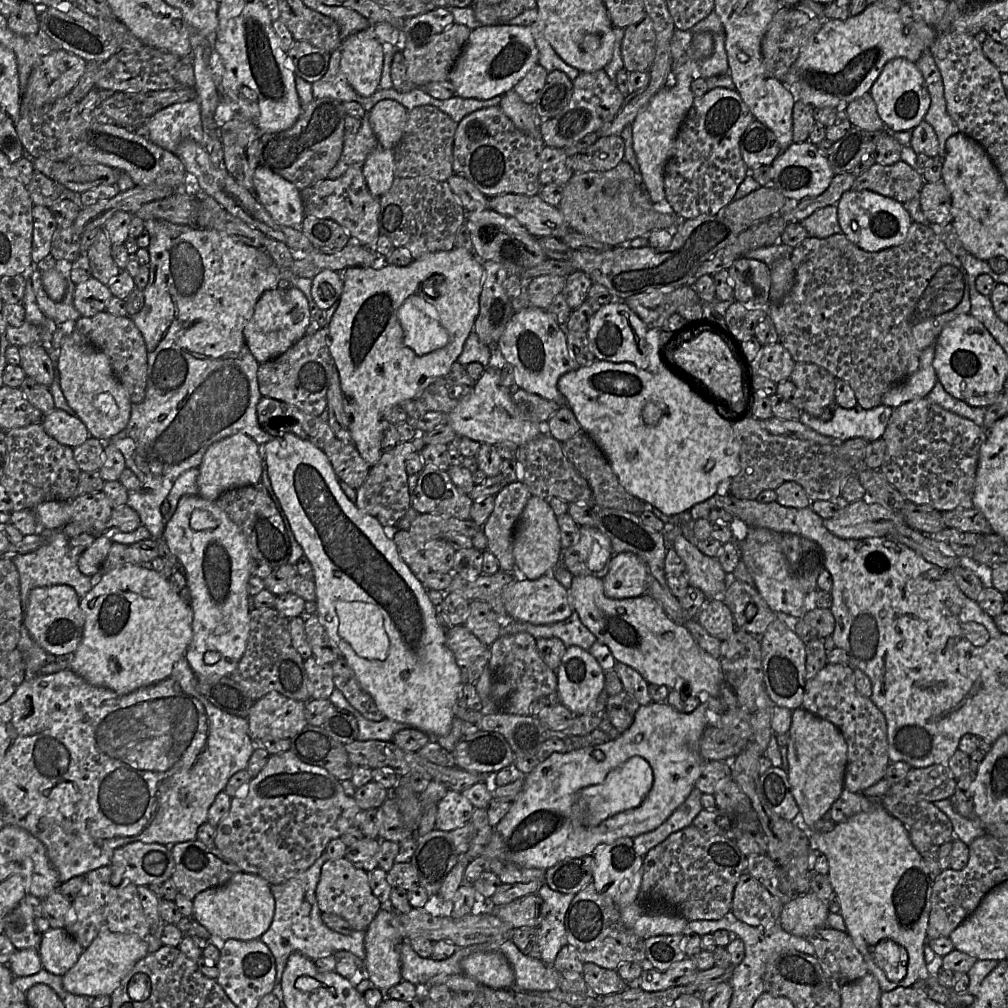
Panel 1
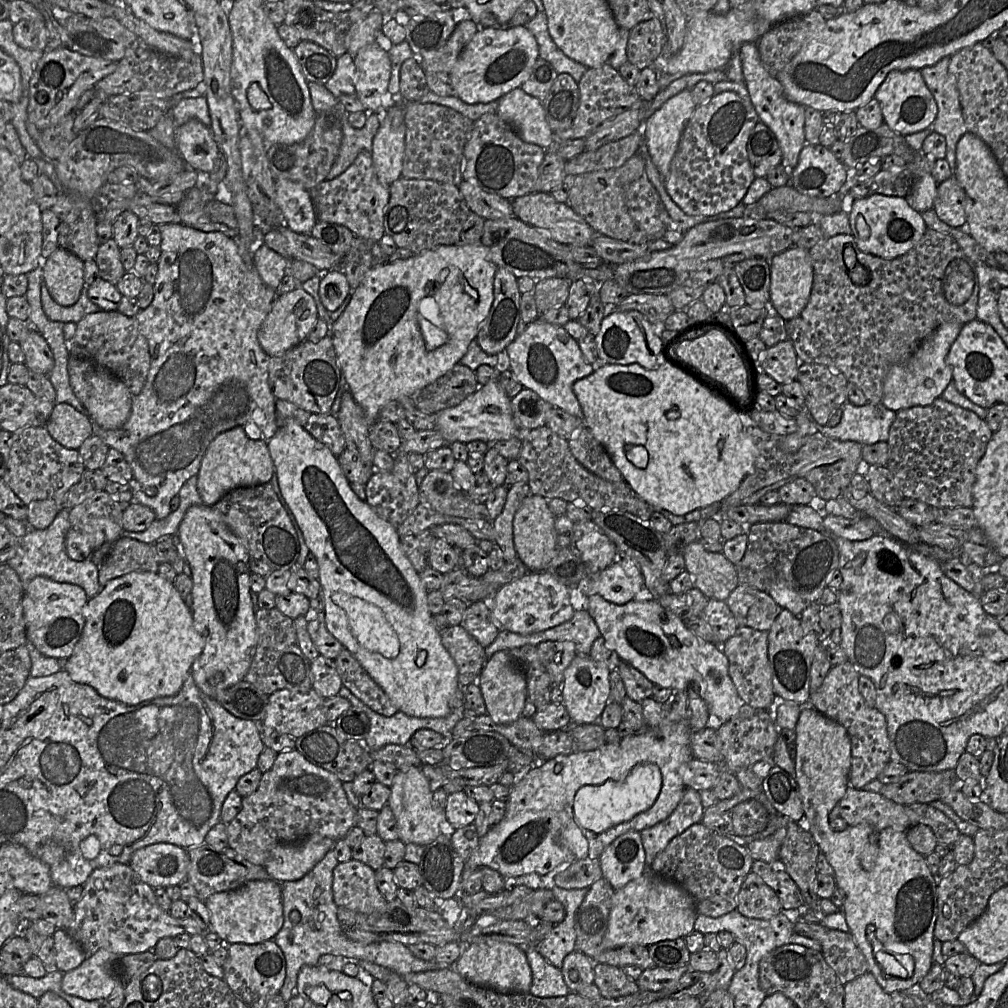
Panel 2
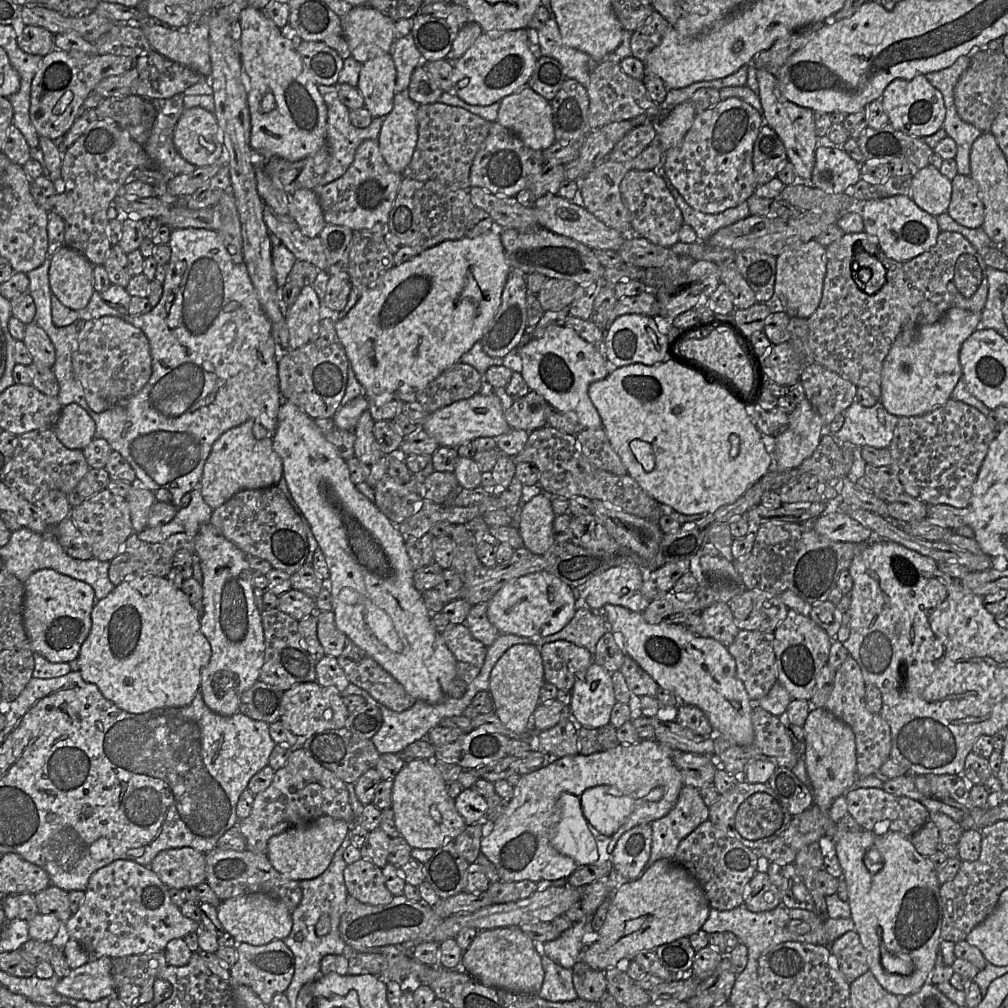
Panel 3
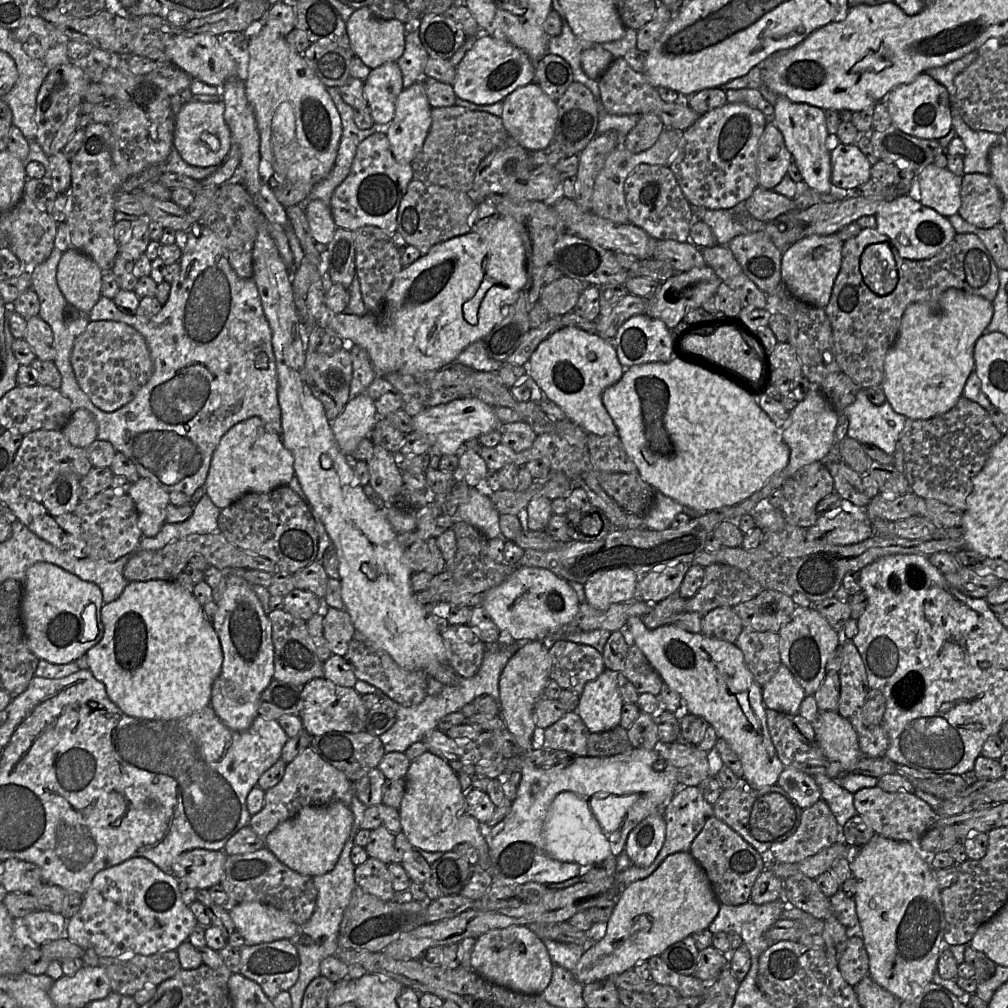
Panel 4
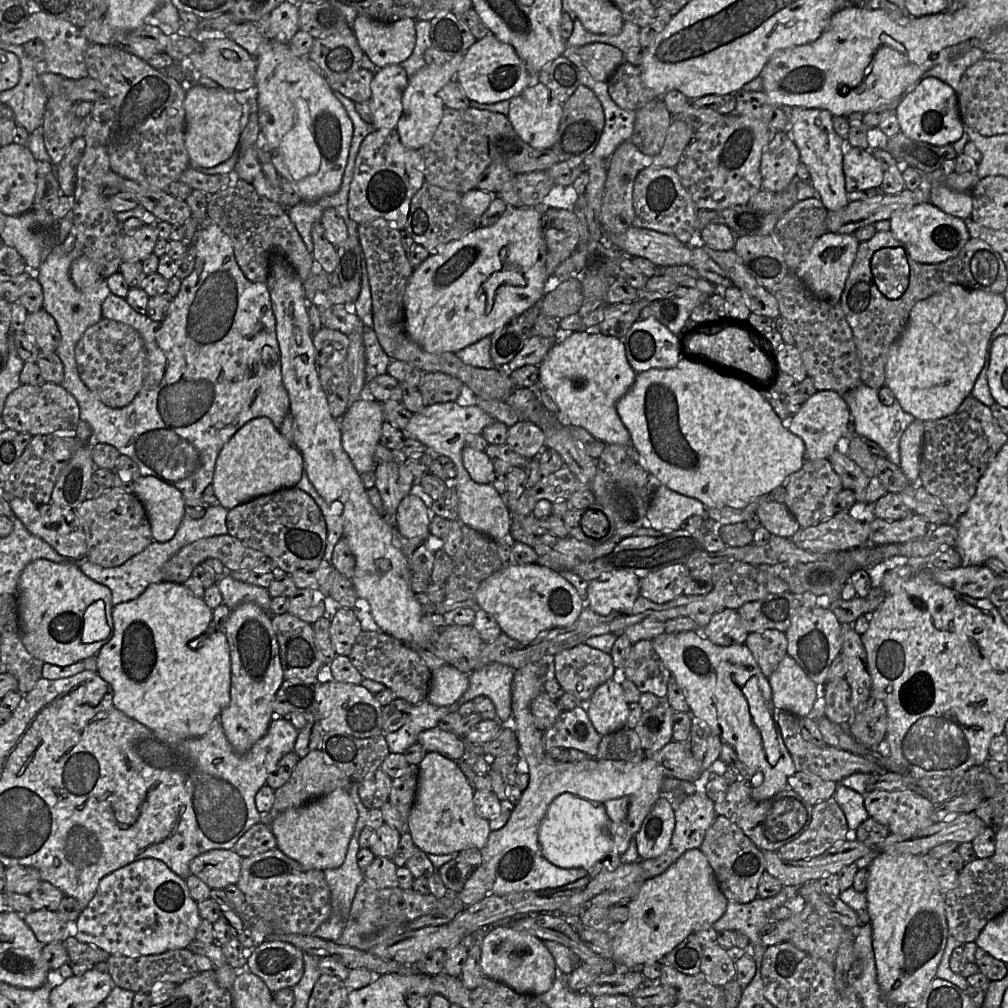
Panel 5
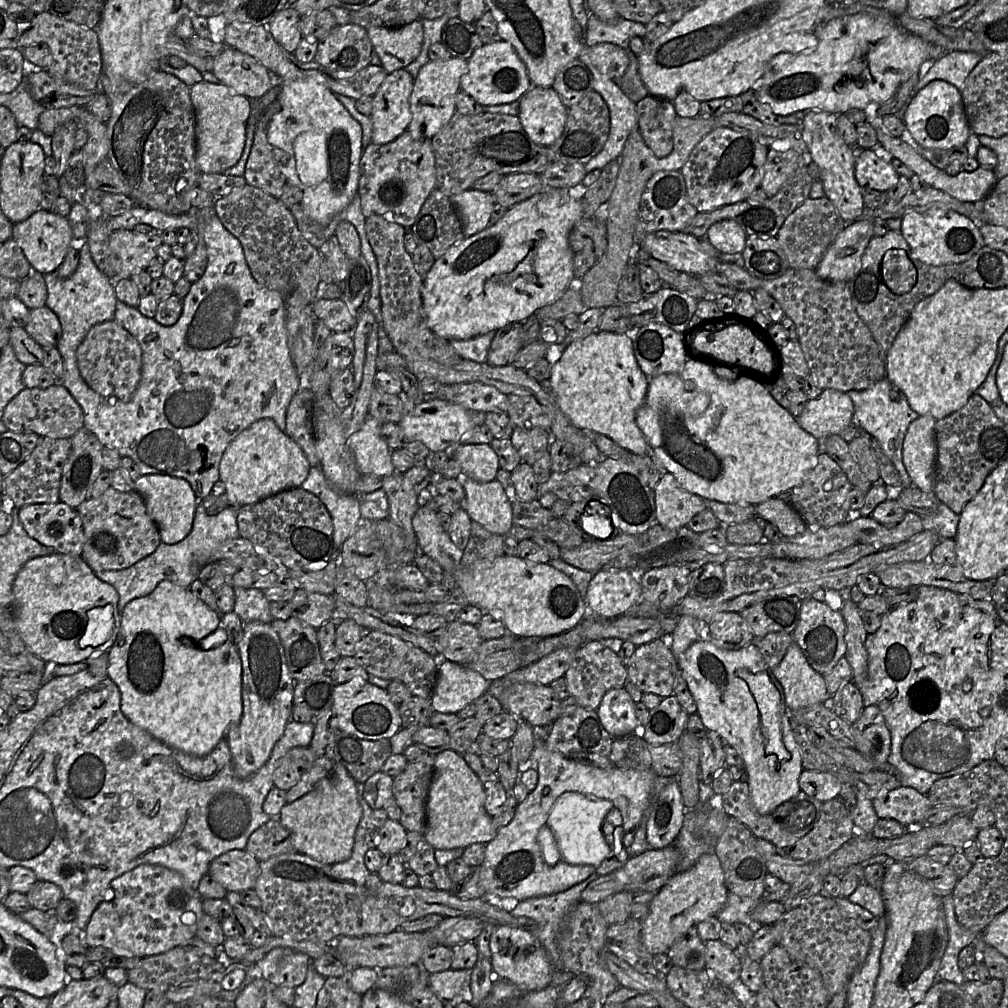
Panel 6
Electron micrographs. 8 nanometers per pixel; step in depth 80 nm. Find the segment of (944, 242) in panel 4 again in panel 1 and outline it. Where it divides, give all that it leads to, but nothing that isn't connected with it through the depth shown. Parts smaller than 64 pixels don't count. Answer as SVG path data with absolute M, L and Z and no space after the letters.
M848 190L836 206L841 233L867 252L878 252L902 244L913 223L903 203L869 190Z

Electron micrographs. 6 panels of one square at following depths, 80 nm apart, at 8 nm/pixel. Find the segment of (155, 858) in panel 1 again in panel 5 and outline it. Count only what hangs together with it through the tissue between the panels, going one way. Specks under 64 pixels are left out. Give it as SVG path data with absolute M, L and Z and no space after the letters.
M214 849L195 857L189 865L191 875L202 880L211 889L236 885L242 857L233 849Z

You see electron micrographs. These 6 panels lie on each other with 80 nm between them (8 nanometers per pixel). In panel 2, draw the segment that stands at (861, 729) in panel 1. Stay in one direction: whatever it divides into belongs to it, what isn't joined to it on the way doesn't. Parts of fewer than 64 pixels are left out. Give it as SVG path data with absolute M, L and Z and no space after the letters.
M850 661L831 667L821 686L810 695L812 707L841 724L851 741L851 768L849 785L862 789L878 778L890 759L890 741L887 721L876 707L870 707L859 691L860 674Z

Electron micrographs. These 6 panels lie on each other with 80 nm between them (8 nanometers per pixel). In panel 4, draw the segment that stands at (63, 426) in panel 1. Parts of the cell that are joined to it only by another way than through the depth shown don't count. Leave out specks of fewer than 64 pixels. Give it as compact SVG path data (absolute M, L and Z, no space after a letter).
M80 408L72 413L62 433L71 445L86 450L97 440L97 422L88 410Z

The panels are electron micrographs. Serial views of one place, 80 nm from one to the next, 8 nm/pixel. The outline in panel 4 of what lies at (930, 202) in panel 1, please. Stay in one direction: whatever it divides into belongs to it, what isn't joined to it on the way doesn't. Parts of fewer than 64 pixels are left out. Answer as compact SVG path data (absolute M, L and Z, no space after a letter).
M989 174L962 176L958 214L970 224L987 229L1000 225L1003 196Z

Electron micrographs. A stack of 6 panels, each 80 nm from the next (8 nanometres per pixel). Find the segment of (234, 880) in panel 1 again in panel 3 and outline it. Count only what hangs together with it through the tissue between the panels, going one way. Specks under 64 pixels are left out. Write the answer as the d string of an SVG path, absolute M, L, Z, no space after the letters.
M251 893L221 901L217 917L223 928L238 943L261 946L274 940L284 940L291 932L292 918L278 899L263 893Z

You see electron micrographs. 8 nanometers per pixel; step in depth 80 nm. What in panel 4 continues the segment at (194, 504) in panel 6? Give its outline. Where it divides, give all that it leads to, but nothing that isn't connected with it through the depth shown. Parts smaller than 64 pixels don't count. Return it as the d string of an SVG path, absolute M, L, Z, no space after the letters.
M140 478L128 493L138 512L138 527L144 537L156 536L166 524L165 511L170 504L169 492L153 481Z

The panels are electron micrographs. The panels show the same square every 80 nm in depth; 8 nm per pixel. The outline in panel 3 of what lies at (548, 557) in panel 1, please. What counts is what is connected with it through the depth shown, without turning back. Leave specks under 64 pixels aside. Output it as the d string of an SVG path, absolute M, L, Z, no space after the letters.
M539 493L523 504L518 530L526 549L534 554L543 554L554 544L555 516L551 497L545 493Z

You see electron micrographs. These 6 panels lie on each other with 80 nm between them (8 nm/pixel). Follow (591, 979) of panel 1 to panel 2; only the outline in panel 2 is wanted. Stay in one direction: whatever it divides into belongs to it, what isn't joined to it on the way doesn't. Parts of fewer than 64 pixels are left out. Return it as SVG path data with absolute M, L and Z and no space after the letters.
M608 964L594 965L594 982L604 998L629 996L640 991L636 981L630 980L620 967Z

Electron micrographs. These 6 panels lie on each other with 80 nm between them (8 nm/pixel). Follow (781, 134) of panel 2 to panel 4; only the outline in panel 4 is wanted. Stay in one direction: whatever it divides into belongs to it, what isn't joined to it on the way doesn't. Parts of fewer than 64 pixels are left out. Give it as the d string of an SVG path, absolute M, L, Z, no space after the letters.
M777 97L773 103L774 114L770 120L782 133L787 149L796 163L803 182L820 194L832 192L831 183L831 137L827 130L825 111L805 103L795 103L784 97Z

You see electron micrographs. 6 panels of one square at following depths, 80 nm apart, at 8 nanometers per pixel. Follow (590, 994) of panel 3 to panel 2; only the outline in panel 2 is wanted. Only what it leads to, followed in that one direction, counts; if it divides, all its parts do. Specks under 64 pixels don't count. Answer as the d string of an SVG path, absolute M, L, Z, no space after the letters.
M576 950L564 958L560 970L570 992L577 993L581 988L593 984L594 965L588 956Z

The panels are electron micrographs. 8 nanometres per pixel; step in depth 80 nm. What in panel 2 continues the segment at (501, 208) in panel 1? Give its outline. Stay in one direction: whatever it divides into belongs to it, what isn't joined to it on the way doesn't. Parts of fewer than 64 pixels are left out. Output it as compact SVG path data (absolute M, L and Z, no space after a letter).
M537 191L511 200L514 217L538 230L547 233L554 240L575 246L589 246L597 233L567 203L557 202L549 193Z

